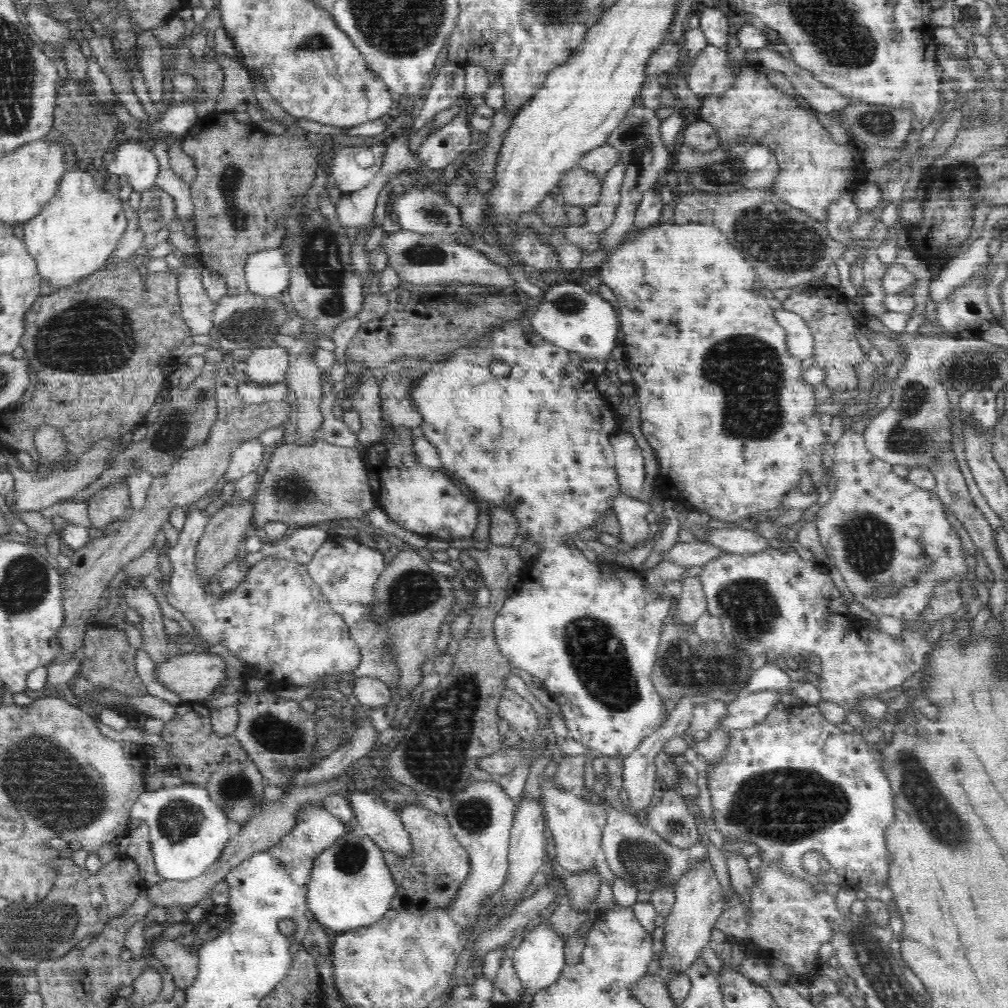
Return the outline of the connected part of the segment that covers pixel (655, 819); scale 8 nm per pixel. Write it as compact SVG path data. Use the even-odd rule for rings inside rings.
M669 789L647 815L649 827L668 844L690 848L698 841L695 817L688 811L682 795Z

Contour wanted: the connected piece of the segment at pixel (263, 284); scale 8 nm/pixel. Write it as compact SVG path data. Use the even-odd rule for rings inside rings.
M282 247L254 252L248 256L245 278L248 291L262 298L279 298L289 289L291 269Z

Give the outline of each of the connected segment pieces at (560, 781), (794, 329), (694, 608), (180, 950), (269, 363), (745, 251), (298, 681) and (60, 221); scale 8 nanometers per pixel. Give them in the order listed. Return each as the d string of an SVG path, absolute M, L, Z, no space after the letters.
M587 749L572 754L564 752L562 762L553 776L556 780L557 788L581 788L584 787L584 765L592 762L598 755Z
M775 305L774 318L786 333L786 346L790 356L799 358L806 364L804 368L808 368L808 364L812 364L811 356L815 352L815 344L804 319L778 305Z
M699 576L682 579L681 594L678 596L674 623L692 629L695 623L707 612L707 602L701 589Z
M153 938L147 942L147 944L152 945L152 949L154 949L154 953L156 953L156 958L160 959L162 964L164 964L172 974L172 980L174 981L176 989L186 990L186 988L194 982L198 970L199 958L190 951L190 947L182 946L178 940L157 942L157 940L153 940Z
M278 345L258 347L245 361L244 372L252 383L282 383L289 369L288 349L280 348Z
M768 189L738 190L730 194L693 190L680 193L677 201L674 224L702 222L718 227L753 266L757 281L771 291L792 289L820 280L845 250L843 243L829 235L829 229L823 222L778 200Z
M205 510L192 511L185 516L185 525L179 532L177 544L168 550L173 571L165 589L166 600L173 609L184 614L194 632L210 647L225 646L232 656L244 663L245 677L255 674L270 686L269 691L290 686L312 685L322 677L346 677L361 664L361 653L344 620L327 603L318 585L312 580L305 565L269 556L257 562L233 592L216 596L206 591L196 573L196 548L210 516Z
M82 164L70 168L58 185L56 195L44 209L34 218L23 224L23 241L30 256L34 257L37 270L45 283L54 290L70 287L79 279L92 275L106 266L110 255L116 250L120 236L126 232L128 226L128 212L118 195L109 194L100 189L93 178L93 170L82 168Z

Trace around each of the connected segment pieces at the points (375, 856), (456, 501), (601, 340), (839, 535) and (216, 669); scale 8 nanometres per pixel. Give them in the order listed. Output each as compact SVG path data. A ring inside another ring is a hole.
M352 834L348 838L340 836L330 848L319 854L312 866L306 894L307 908L322 927L334 932L345 933L373 925L391 909L393 897L397 894L397 884L390 874L382 850L368 835L362 835L362 846L366 852L362 866L352 866L346 858L346 850L342 850L344 842L352 842ZM348 870L360 872L356 876L360 876L362 880L350 878Z
M396 428L396 436L386 432L388 442L367 446L367 453L362 457L366 467L367 478L372 487L372 493L376 504L384 509L388 516L406 530L411 530L427 540L438 539L443 541L472 537L476 530L476 518L480 514L480 508L476 508L471 494L462 492L460 486L454 484L452 476L446 476L438 470L428 470L416 464L416 458L412 454L412 428Z
M564 282L546 290L538 310L531 316L531 325L546 342L570 352L578 352L580 358L596 358L603 362L616 346L620 328L612 304L600 298L600 294L586 292L583 286L578 286L578 282Z
M858 426L851 429L845 429L843 435L834 444L832 444L829 467L833 481L831 482L829 489L830 498L824 506L819 508L814 520L817 526L819 539L827 556L829 557L829 560L833 563L835 568L838 568L840 574L843 576L846 585L853 594L853 598L860 602L860 604L864 606L864 609L874 614L884 614L884 616L892 616L897 619L902 618L902 620L906 620L908 624L912 624L912 622L914 622L914 624L918 624L918 616L922 614L922 610L924 610L924 608L928 608L929 602L932 598L932 592L934 592L934 588L942 582L942 578L958 576L958 574L964 574L964 572L968 570L966 566L964 566L962 544L960 544L958 534L952 530L952 526L948 524L948 520L946 520L946 516L944 516L944 503L940 502L940 497L937 493L934 490L922 490L921 488L914 486L911 482L902 480L900 476L892 474L892 466L890 466L890 464L885 460L872 456L864 446L865 440L862 438L862 430L861 427ZM884 584L886 586L890 586L891 584L895 591L883 597L872 595L872 590L874 590L876 586L884 586Z
M216 654L174 655L168 662L158 665L155 673L156 680L170 692L176 693L181 701L203 702L213 695L212 690L220 686L220 680L224 678L224 660Z

